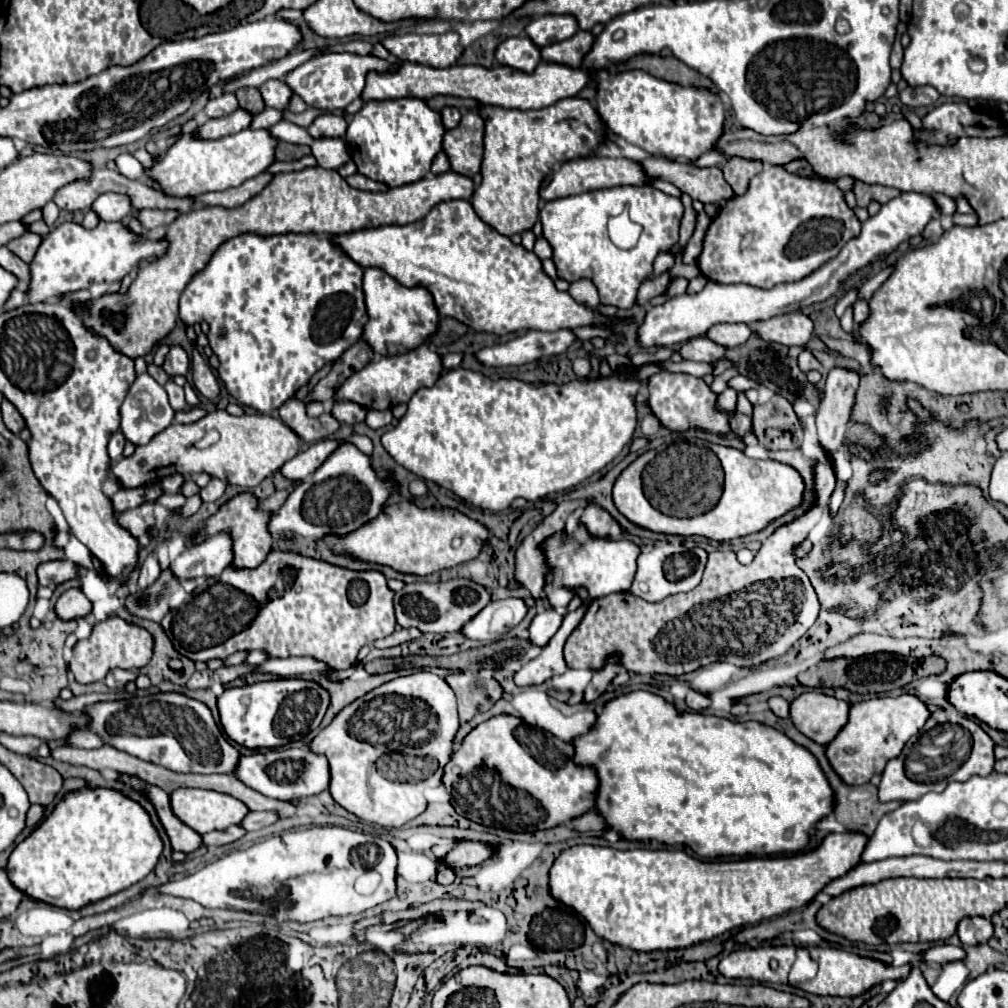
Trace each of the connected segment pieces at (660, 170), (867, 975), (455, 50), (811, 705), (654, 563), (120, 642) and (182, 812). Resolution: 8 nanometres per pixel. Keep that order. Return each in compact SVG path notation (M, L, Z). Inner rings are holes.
M645 158L639 164L647 176L675 184L693 200L721 204L733 196L719 168L697 168L695 164L669 162L665 158Z
M809 948L811 958L819 964L817 976L811 982L805 982L805 992L819 994L819 996L859 996L873 984L879 984L883 980L901 980L907 976L911 964L905 966L885 966L883 962L871 960L871 958L861 958L857 954L845 952L845 950L835 950L835 948Z
M457 32L445 34L407 34L385 36L381 44L401 62L425 64L431 68L449 68L463 52Z
M811 690L791 702L791 720L807 738L829 744L847 724L849 708L849 702Z
M657 542L645 548L637 558L637 574L631 584L631 594L643 598L647 602L661 602L663 598L679 592L693 590L703 576L703 568L707 562L707 552L695 544L671 544L671 542Z
M107 618L99 624L95 624L91 636L87 640L81 640L73 648L73 658L69 662L69 672L79 684L91 684L97 680L103 680L109 670L123 668L123 670L139 670L141 666L149 664L153 650L151 634L139 626L131 626L123 622L121 618Z
M199 788L173 790L171 810L183 824L199 834L207 834L211 830L225 830L233 824L239 824L249 812L249 808L241 800L229 794Z

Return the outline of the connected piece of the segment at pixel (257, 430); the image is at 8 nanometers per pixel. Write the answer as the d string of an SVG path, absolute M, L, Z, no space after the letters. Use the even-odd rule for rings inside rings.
M215 410L193 424L171 424L149 444L135 446L135 452L131 456L123 456L111 462L111 476L123 488L141 488L145 484L151 484L151 480L165 478L165 470L175 470L181 474L205 472L213 478L221 478L227 484L255 488L267 476L279 470L287 460L291 460L299 452L299 448L299 436L295 436L291 428L283 428L283 424L279 424L279 418L271 418L265 414L231 416L225 410ZM207 430L217 430L221 438L209 448L197 450L195 442Z

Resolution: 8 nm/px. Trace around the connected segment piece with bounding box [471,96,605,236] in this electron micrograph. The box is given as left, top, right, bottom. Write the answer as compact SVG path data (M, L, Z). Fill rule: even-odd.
M565 98L557 104L541 110L505 110L497 106L483 106L481 116L485 118L485 154L483 154L483 182L475 190L471 204L479 218L493 226L499 234L513 236L527 228L533 228L533 224L539 218L539 184L543 176L551 172L551 168L557 162L573 160L579 156L587 156L589 150L597 150L605 144L603 124L599 120L599 114L595 108L581 98Z

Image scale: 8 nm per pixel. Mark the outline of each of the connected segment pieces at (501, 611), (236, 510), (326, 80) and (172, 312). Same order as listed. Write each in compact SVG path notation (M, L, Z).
M505 598L489 602L477 616L463 624L461 632L469 640L501 640L527 614L527 604L521 598Z
M241 492L233 498L229 498L225 504L221 504L219 510L213 516L203 520L199 524L199 528L195 528L191 534L183 536L183 540L189 542L189 544L201 544L207 538L225 530L229 534L231 542L233 542L233 546L231 546L231 550L233 550L231 566L237 568L237 570L239 568L257 568L267 558L267 554L271 552L271 546L279 538L291 538L291 536L273 536L269 532L269 518L271 518L271 512L259 510L259 498L253 492Z
M325 54L325 56L315 56L307 60L305 64L297 66L293 72L287 74L285 82L289 88L299 94L309 106L321 108L321 110L341 110L347 104L351 104L359 92L363 92L365 76L369 70L387 70L395 68L395 64L389 64L387 60L375 58L375 56L357 56L357 54Z
M321 166L317 168L305 168L301 172L289 172L289 174L275 174L271 184L259 194L253 196L247 204L239 208L195 208L189 214L179 214L171 226L167 228L163 240L169 244L165 254L151 260L141 262L137 278L131 282L129 290L125 294L113 292L103 294L99 298L91 298L85 304L75 304L73 312L83 320L83 326L91 330L95 336L107 338L107 342L123 356L135 360L139 356L147 356L155 344L159 344L173 328L179 316L179 296L183 288L189 284L189 280L195 276L195 272L203 270L207 260L213 256L215 248L223 244L223 240L229 240L231 236L243 234L243 232L255 232L263 236L271 234L287 234L287 232L325 232L329 236L349 234L363 228L377 228L377 226L405 226L415 220L421 220L427 216L427 212L437 206L439 202L447 200L469 200L473 194L473 180L469 176L457 174L457 172L445 172L437 174L433 178L423 178L413 184L403 184L399 188L389 188L385 192L363 192L351 188L335 170L325 170Z

